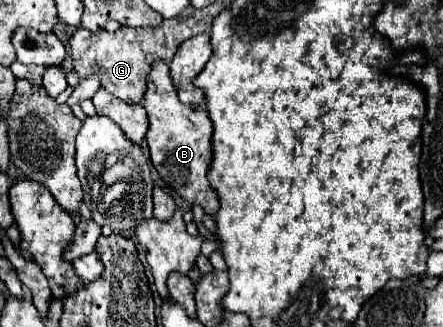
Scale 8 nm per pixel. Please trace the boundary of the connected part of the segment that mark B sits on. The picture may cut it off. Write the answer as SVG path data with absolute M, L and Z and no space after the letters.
M156 61L152 65L152 71L148 75L148 91L144 95L144 109L148 111L148 123L150 123L148 133L146 133L146 143L150 147L152 165L160 173L162 181L166 183L166 187L172 193L180 195L190 205L200 205L204 209L204 213L214 219L214 211L218 211L218 193L210 187L210 181L208 181L212 127L210 127L210 117L206 115L206 109L180 103L178 93L176 93L176 85L174 85L174 81L170 81L170 71L168 71L168 65L164 61Z

